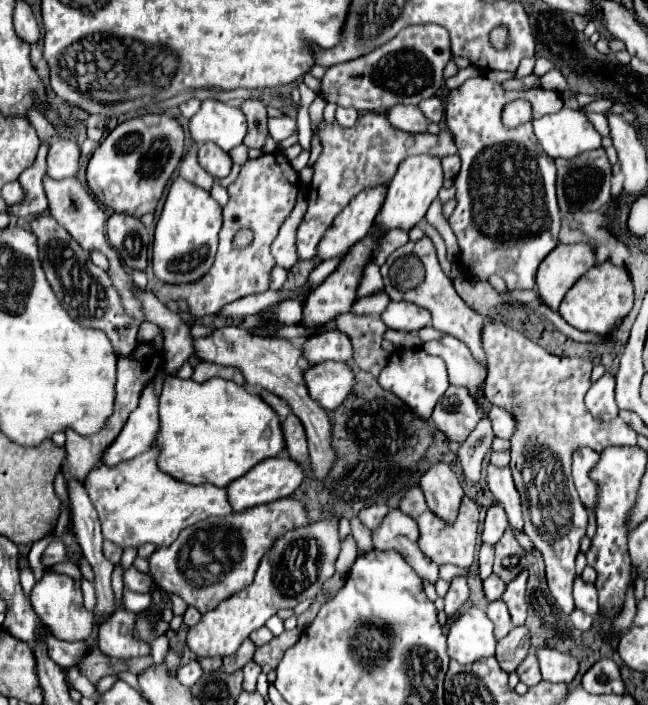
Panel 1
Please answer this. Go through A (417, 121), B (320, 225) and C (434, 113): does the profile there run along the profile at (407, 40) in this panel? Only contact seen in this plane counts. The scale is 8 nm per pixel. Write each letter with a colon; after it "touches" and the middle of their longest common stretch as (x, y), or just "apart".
A: touches (400, 104)
B: touches (373, 111)
C: touches (428, 97)

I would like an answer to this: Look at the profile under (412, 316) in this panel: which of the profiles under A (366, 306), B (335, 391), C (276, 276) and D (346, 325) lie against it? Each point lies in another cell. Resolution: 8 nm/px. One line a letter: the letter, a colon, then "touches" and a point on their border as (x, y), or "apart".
A: touches (384, 309)
B: apart
C: apart
D: touches (383, 322)

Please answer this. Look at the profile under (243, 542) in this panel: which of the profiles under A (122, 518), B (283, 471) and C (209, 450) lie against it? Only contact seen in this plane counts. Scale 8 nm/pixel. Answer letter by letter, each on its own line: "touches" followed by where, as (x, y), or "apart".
A: touches (191, 524)
B: touches (262, 503)
C: apart

